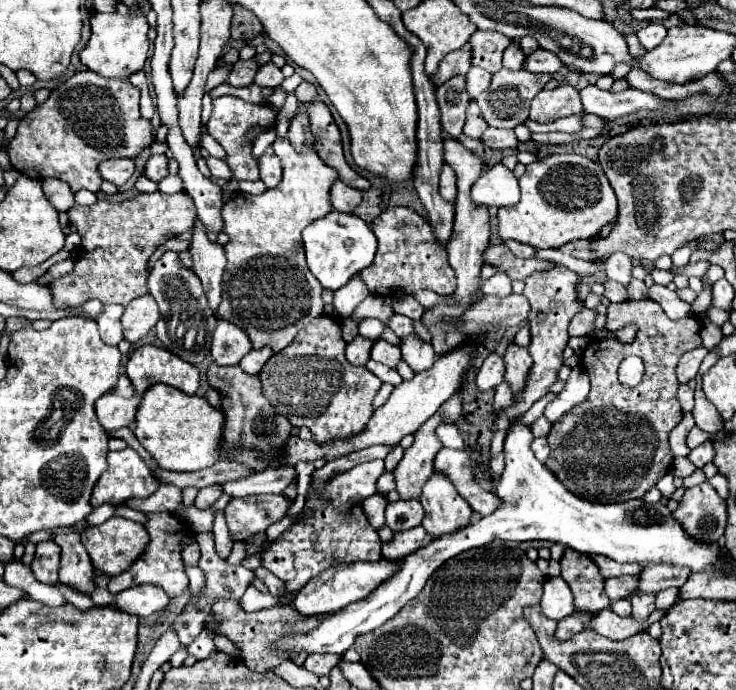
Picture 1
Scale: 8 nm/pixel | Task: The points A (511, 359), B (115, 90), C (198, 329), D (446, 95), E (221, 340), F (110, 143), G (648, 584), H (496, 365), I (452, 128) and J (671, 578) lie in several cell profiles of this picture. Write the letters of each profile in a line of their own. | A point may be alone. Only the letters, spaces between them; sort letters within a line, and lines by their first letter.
A
B F
C
D I
E
G J
H

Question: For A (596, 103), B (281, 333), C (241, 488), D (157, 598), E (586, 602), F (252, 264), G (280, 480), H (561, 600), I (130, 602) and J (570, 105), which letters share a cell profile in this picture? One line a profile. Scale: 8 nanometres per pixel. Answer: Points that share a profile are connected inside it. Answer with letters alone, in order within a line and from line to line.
A
B F
C G
D I
E
H
J

